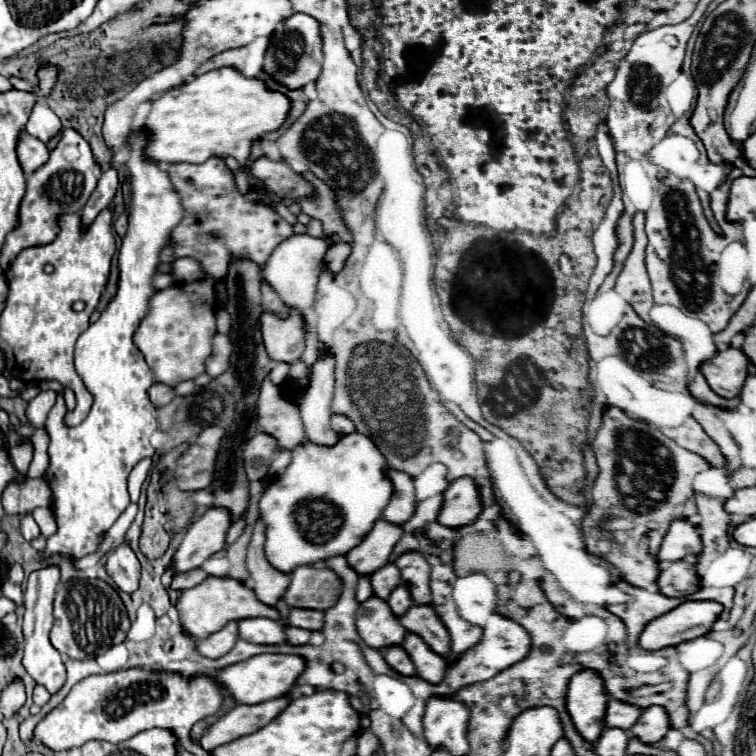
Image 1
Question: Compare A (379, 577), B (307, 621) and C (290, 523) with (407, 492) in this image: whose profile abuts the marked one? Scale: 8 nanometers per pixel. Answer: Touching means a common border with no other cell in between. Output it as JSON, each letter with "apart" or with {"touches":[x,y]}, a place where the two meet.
{"A":"apart","B":"apart","C":{"touches":[390,490]}}

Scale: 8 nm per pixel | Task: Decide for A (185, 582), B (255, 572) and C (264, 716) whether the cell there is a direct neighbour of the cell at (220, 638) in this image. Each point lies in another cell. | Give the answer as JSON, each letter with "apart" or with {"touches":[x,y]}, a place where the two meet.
{"A":"apart","B":"apart","C":"apart"}

